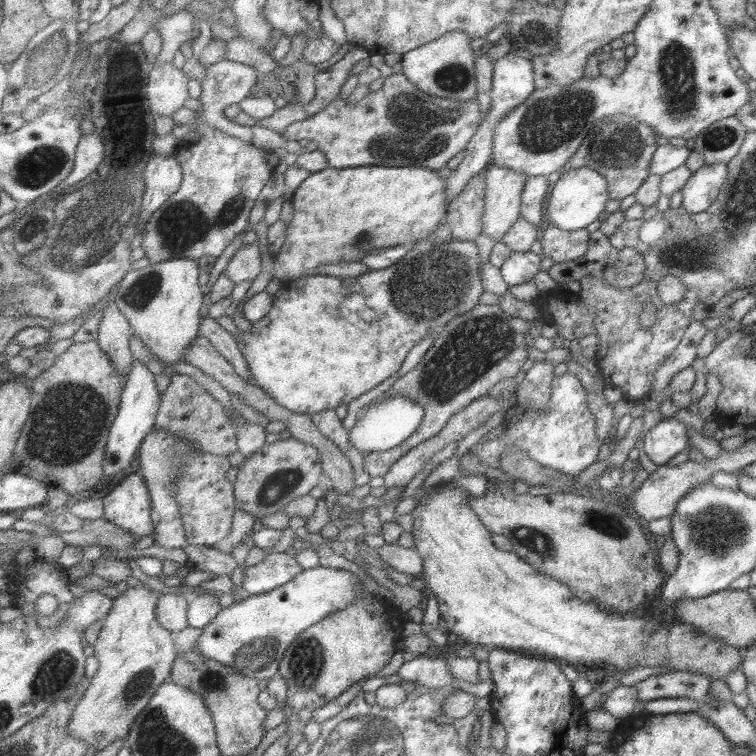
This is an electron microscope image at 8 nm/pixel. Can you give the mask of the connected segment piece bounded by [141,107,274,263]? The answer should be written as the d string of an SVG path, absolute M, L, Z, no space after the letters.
M183 107L179 110L173 115L173 121L177 125L195 123L194 132L199 134L199 140L193 142L187 149L181 149L176 153L177 159L183 165L182 188L172 194L171 198L147 219L147 229L145 229L145 236L141 238L143 240L141 246L146 250L146 258L151 263L165 262L173 258L198 259L207 255L219 258L240 233L250 228L253 207L274 176L269 166L269 151L251 142L245 142L233 134L227 134L217 126L211 126L209 122L199 120L197 112L189 108Z

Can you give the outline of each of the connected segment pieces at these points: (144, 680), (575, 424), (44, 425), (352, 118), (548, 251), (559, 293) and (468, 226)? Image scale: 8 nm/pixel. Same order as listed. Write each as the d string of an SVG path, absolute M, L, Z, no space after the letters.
M145 584L127 588L114 599L113 608L106 616L94 645L100 666L71 717L70 734L83 738L90 748L100 751L121 738L128 738L139 714L150 704L158 688L171 679L178 652L175 634L159 622L159 597L161 594Z
M565 373L554 381L548 410L526 411L512 428L505 429L505 434L496 440L478 442L471 451L485 467L499 468L500 461L506 454L506 448L516 447L526 451L532 460L542 466L555 469L558 475L565 473L577 477L589 464L595 462L601 446L595 428L581 428L581 426L589 426L589 420L593 418L586 404L587 398L588 394L585 394L583 386L579 384L579 378Z
M98 339L69 345L64 353L55 358L53 365L31 382L32 410L19 438L10 470L42 480L49 487L61 488L69 496L79 492L90 495L95 484L105 478L103 464L107 444L129 378L129 375L120 374Z
M403 72L392 73L383 86L350 105L337 98L325 110L307 120L295 121L285 129L290 140L314 141L336 169L358 166L427 166L431 170L447 167L449 161L465 151L482 124L483 108L478 98L459 101L431 96L419 90Z
M549 224L541 234L542 254L555 263L567 263L585 253L588 240L589 231L585 229L569 231Z
M559 286L559 288L540 294L537 308L539 313L536 320L521 320L519 316L513 317L501 310L499 304L479 303L475 309L449 322L437 334L433 346L422 357L421 362L398 379L380 398L372 402L375 404L383 399L403 394L421 404L425 408L426 417L414 437L403 442L403 445L385 452L365 453L363 464L365 472L372 477L384 477L405 454L410 453L423 442L438 437L455 414L489 394L505 378L517 376L530 358L530 349L525 344L525 338L533 325L540 326L541 323L545 323L557 326L566 343L573 340L573 336L569 336L569 322L567 322L569 312L567 312L567 288L565 286Z
M485 168L450 202L445 221L457 240L472 241L483 234L483 215L487 210L487 176L488 168Z

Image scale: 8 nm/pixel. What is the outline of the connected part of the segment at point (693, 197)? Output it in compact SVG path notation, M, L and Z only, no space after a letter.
M715 162L700 166L680 188L682 194L681 206L685 212L695 214L701 212L717 198L727 175L727 163Z

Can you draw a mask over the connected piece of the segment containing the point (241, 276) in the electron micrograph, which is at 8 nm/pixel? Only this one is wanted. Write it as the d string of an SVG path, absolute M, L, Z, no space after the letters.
M259 243L243 245L227 266L226 274L233 282L252 281L263 271L263 256L259 250Z

